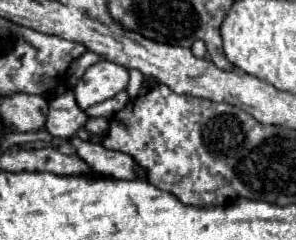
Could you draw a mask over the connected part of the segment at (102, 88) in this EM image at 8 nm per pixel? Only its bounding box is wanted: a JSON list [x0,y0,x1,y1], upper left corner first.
[74,61,128,109]

